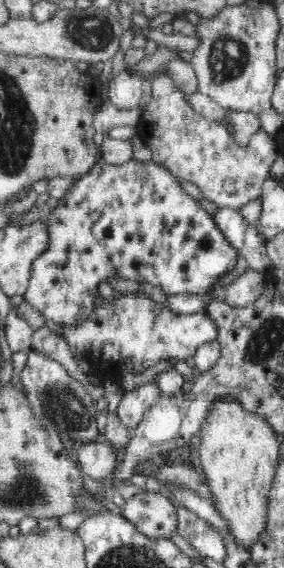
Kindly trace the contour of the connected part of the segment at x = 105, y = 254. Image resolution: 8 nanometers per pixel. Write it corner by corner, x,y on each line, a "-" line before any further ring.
100,158
90,174
78,177
76,188
72,189
64,198
65,200
60,200
59,206
50,213
50,248
47,253
34,261
29,285
24,294
25,300
30,303
30,306
42,312
46,319
50,319
59,325
80,321
90,310
92,294
97,290
97,283
107,280
107,277
112,273
117,273
126,279
136,279
138,282
140,280
149,281
153,285
160,286
165,294
185,294
210,290
210,286
214,286
218,278
225,273
232,272
236,266
237,250
235,247
224,238
220,230
216,229
210,215
198,205
196,199
184,193
178,187
175,178
169,174
169,171
159,167
155,161
140,164
130,159
130,162
125,164
109,164

